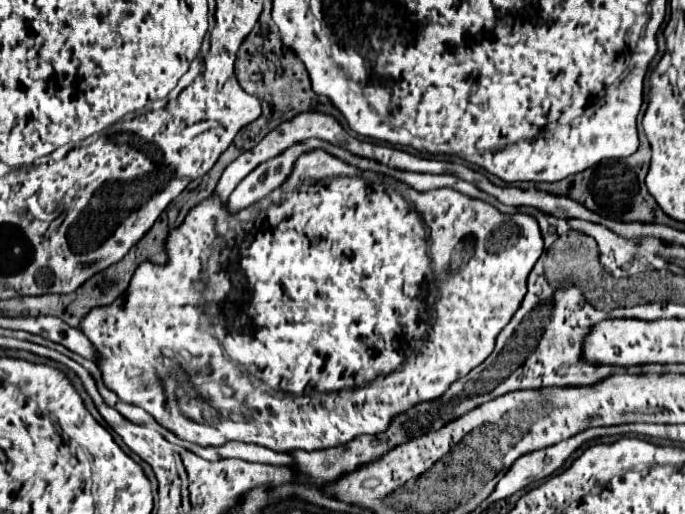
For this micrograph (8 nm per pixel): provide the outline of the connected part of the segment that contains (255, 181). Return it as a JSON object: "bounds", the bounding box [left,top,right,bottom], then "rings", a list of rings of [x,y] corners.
{"bounds":[227,142,307,214],"rings":[[[301,142],[299,146],[293,146],[291,150],[279,154],[279,158],[273,158],[271,162],[263,162],[263,166],[257,166],[231,194],[227,202],[227,212],[237,214],[247,206],[253,206],[255,202],[261,202],[267,198],[273,190],[281,188],[283,182],[289,178],[293,164],[301,154],[305,154],[307,144]]]}

